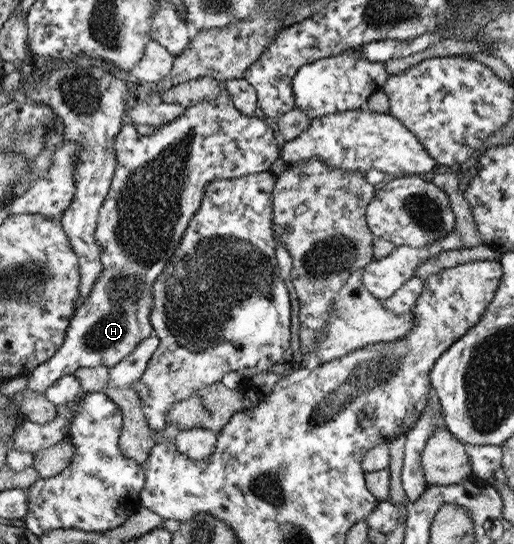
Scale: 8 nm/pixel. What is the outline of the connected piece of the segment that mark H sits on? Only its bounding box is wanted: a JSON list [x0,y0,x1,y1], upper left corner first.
[27,82,280,395]

